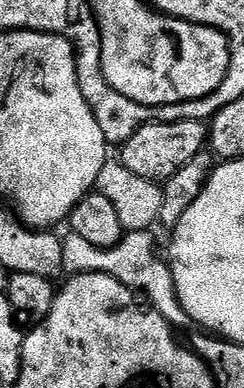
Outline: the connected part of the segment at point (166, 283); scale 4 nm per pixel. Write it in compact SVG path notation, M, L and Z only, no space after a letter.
M147 231L127 232L113 248L98 248L90 245L86 239L74 232L69 232L63 238L63 265L67 274L98 273L108 274L118 279L127 289L142 294L157 313L172 324L179 332L191 332L195 328L195 321L181 305L180 296L174 283L171 266L158 256L156 243L152 233Z

